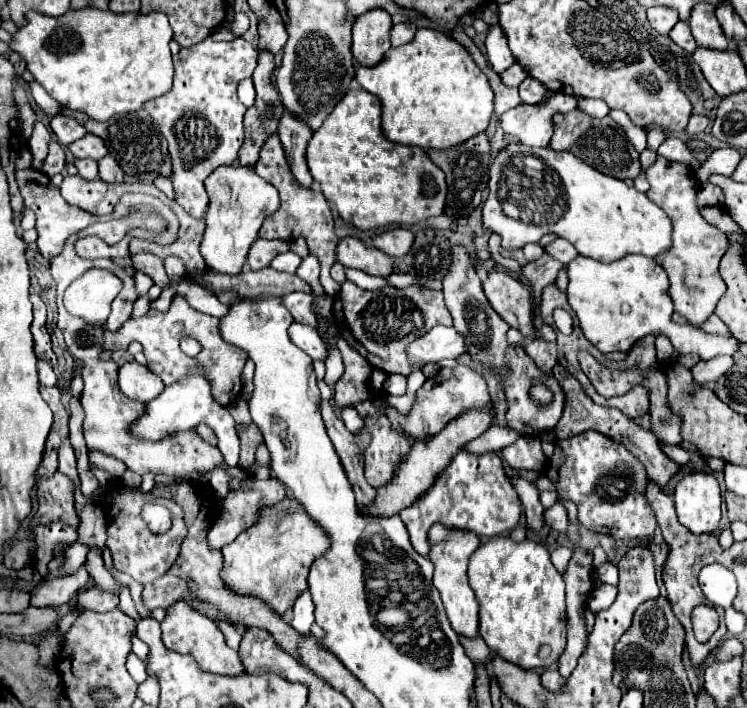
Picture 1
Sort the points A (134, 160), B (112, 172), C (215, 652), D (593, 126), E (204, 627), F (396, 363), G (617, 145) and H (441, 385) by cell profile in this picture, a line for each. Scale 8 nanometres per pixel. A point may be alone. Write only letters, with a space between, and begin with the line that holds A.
A
B
C E
D G
F
H

